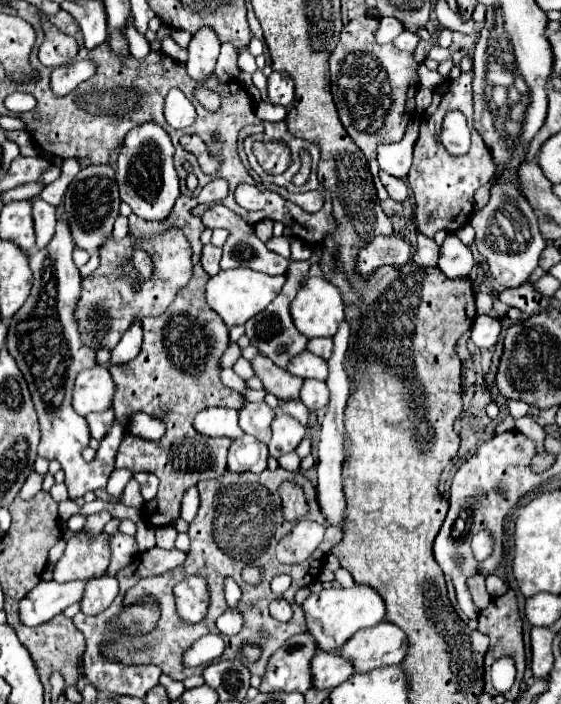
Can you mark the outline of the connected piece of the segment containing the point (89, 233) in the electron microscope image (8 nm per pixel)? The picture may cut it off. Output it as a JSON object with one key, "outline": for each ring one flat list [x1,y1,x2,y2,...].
{"outline":[[96,165,96,167,82,169,68,185,68,191,64,195,64,207,76,247,96,253,104,243,104,237,112,235,112,227,118,217,118,205,120,205,118,185,114,177,116,173,110,165]]}

